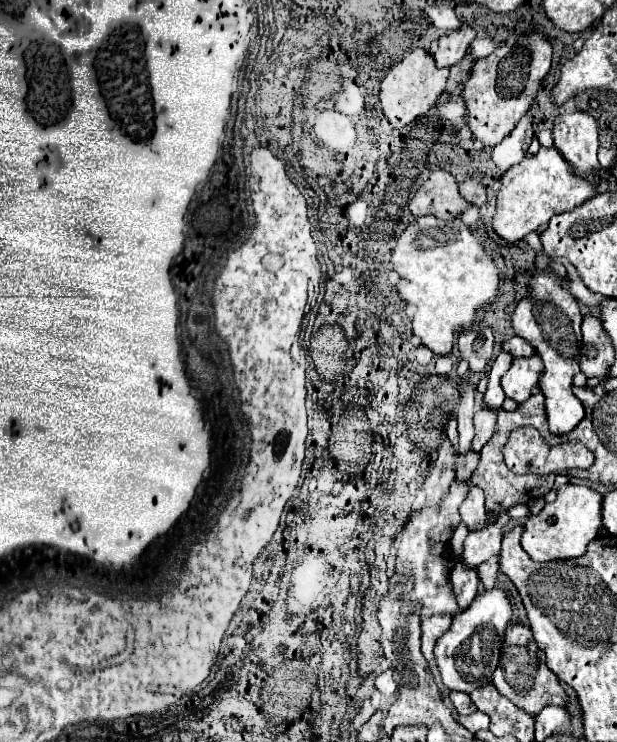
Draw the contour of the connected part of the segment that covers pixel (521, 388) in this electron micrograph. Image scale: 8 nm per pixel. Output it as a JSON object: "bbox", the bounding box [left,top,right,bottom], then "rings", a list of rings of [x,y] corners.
{"bbox":[500,355,542,403],"rings":[[[532,355],[528,359],[512,359],[510,369],[500,377],[500,385],[508,399],[514,399],[516,403],[526,401],[532,393],[538,391],[538,375],[542,373],[542,361],[538,355]]]}

